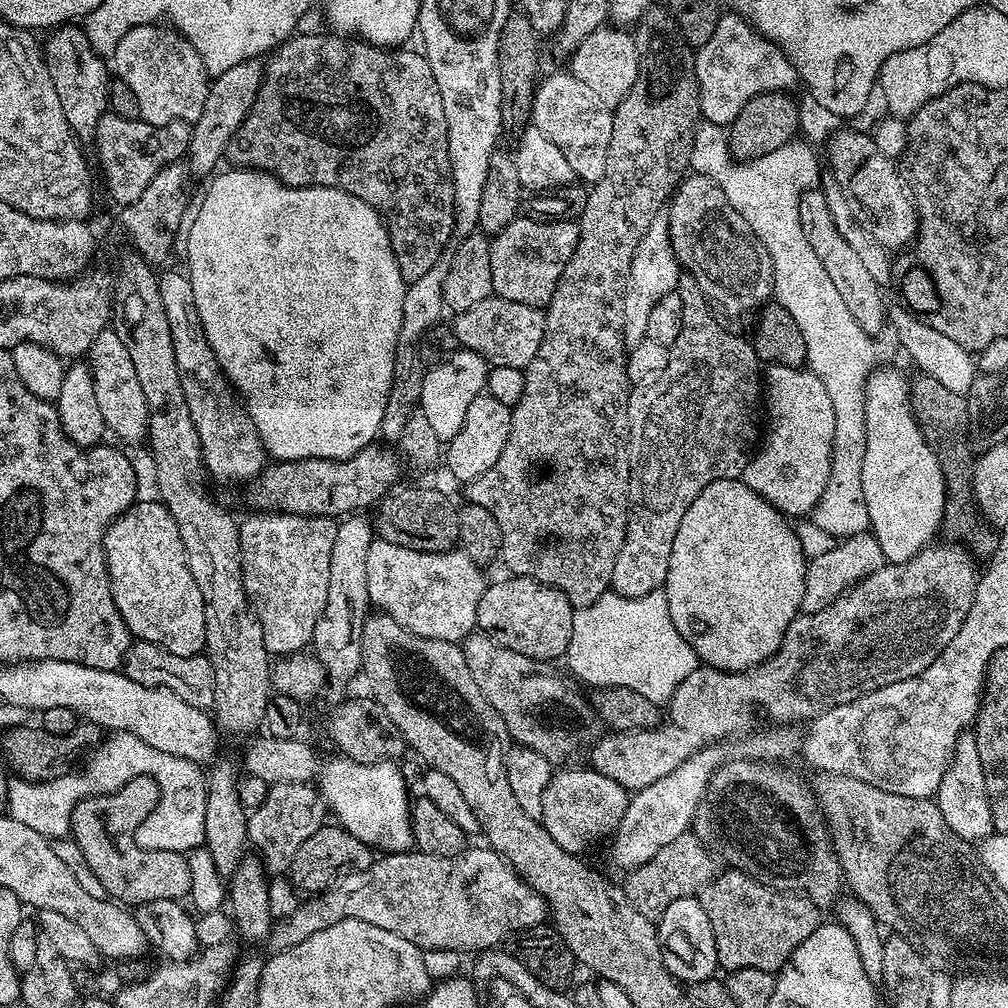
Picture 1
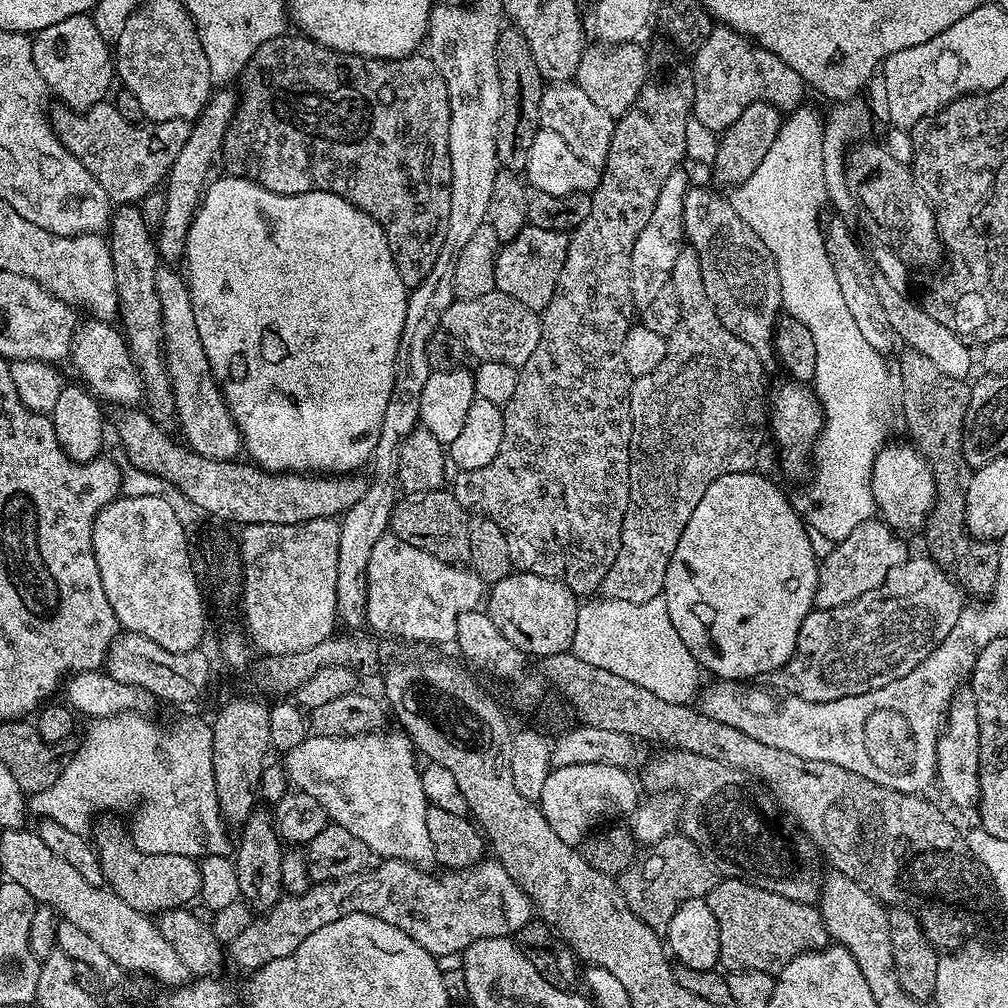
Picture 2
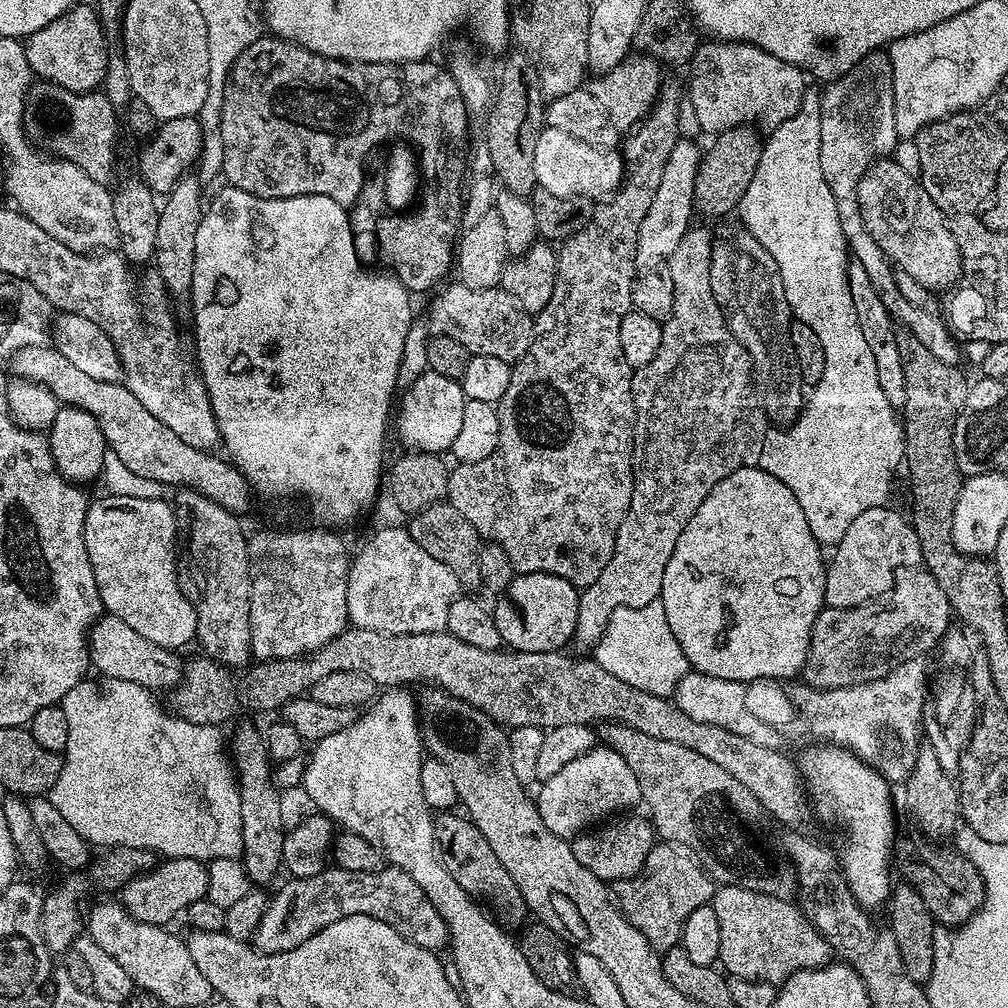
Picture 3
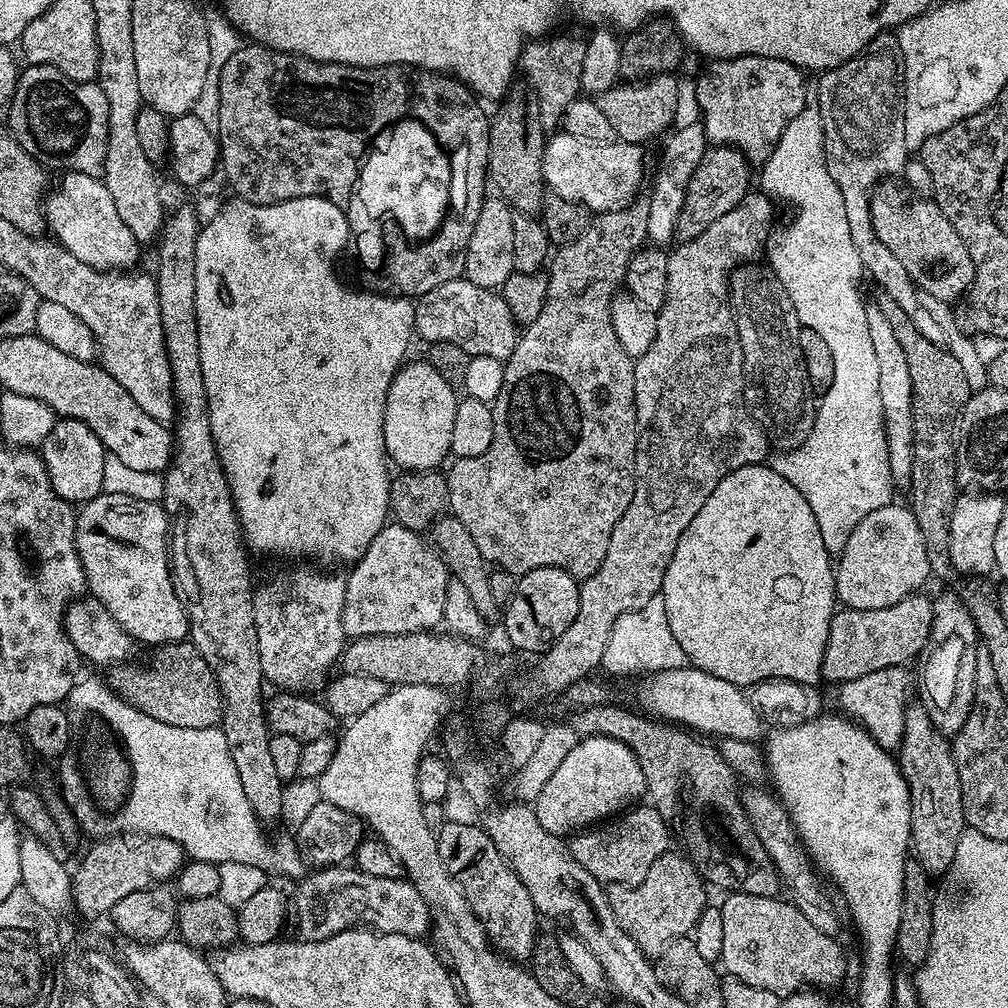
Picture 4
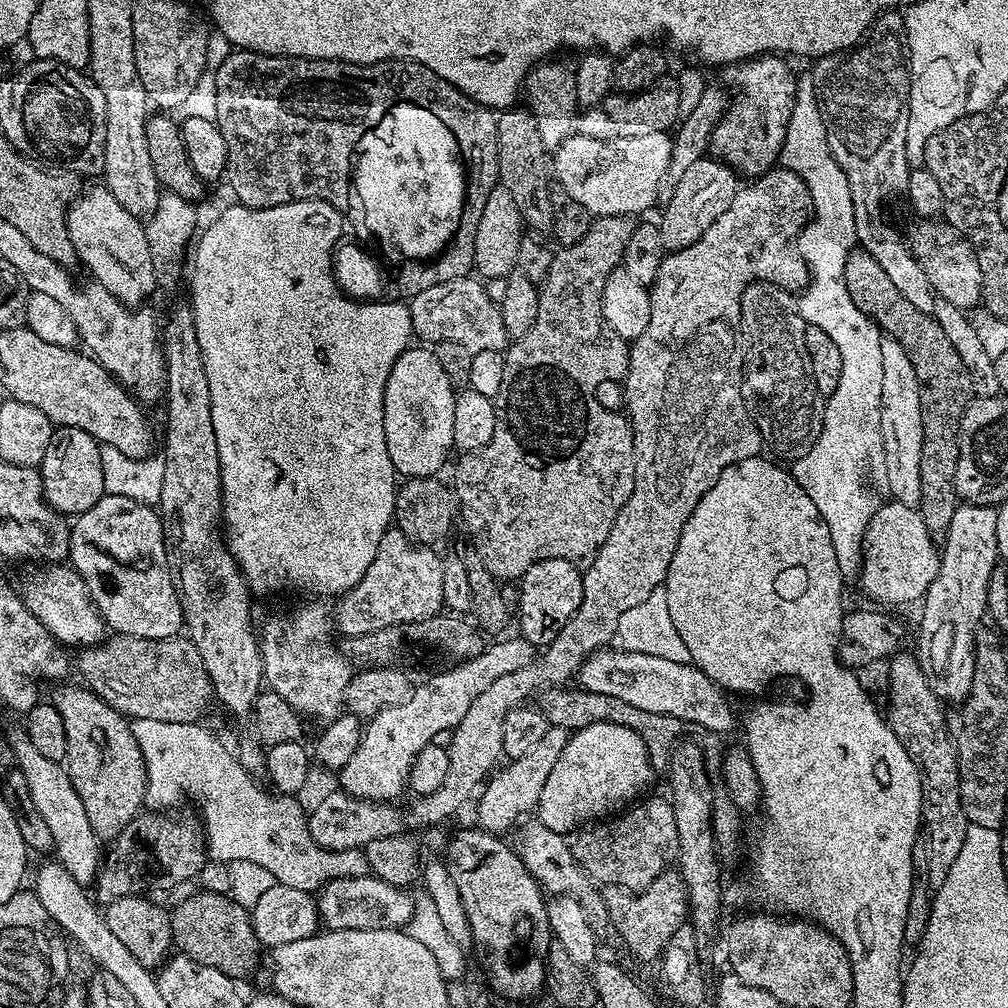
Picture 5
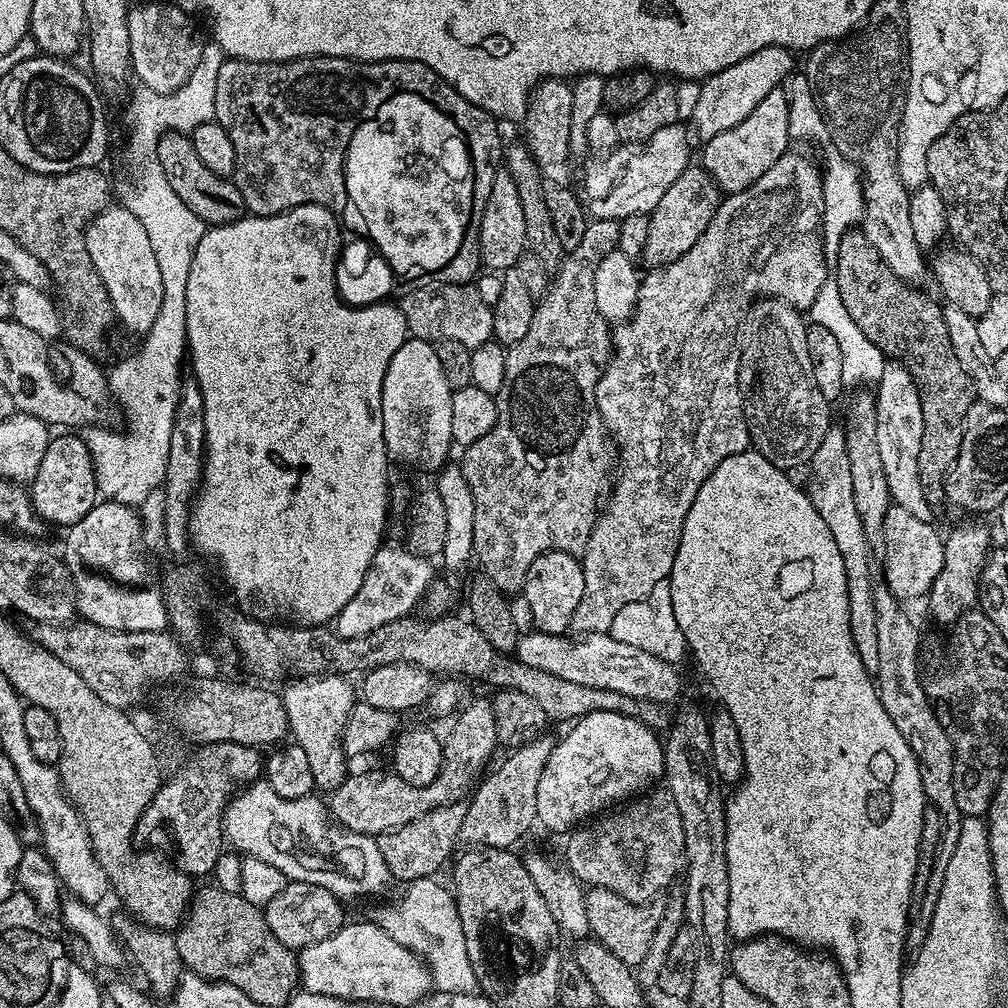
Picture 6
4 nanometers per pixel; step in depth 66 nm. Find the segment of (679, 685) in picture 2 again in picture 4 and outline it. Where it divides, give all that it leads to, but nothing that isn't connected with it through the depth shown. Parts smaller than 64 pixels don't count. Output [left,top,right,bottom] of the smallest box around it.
[603,594,685,676]

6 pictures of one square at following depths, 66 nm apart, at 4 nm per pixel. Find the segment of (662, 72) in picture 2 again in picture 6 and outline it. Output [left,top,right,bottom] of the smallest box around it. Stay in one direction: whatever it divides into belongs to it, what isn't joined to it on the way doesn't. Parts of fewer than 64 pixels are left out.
[462,219,620,594]

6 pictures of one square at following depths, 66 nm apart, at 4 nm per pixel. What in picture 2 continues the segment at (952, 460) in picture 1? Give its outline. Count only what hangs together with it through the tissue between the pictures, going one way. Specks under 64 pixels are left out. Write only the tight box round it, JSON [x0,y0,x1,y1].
[900,347,1000,598]

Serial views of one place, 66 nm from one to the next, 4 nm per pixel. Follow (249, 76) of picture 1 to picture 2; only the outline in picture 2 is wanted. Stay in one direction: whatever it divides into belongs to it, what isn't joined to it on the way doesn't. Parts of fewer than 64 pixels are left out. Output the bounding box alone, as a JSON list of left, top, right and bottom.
[154,86,238,261]

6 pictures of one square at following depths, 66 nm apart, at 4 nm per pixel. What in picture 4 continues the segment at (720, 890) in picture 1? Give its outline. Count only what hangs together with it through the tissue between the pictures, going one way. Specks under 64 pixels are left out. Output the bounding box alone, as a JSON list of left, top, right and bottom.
[718,890,848,998]

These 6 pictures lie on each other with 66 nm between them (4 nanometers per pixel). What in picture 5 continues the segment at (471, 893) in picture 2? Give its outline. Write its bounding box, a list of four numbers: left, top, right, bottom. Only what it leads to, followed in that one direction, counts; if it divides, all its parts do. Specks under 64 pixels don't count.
[317,874,415,930]

